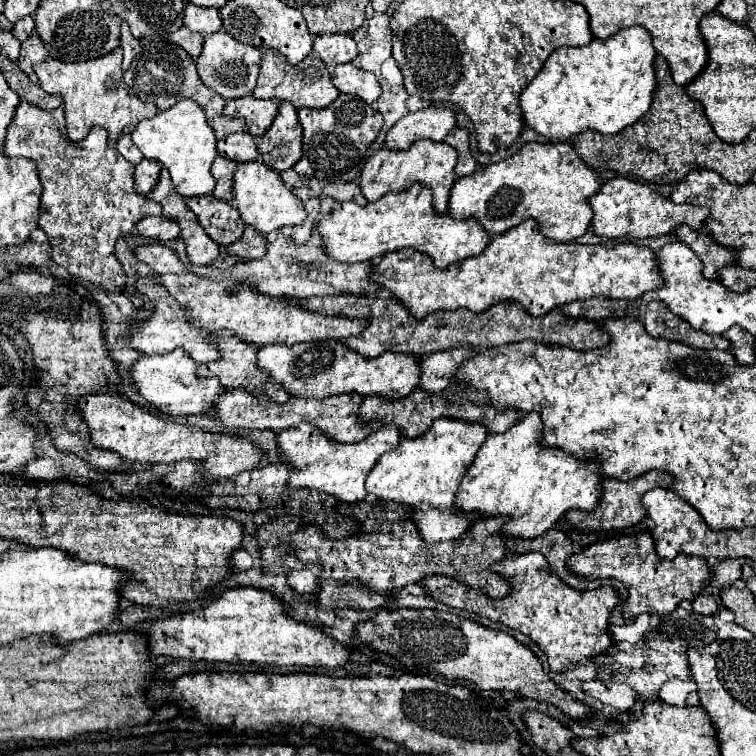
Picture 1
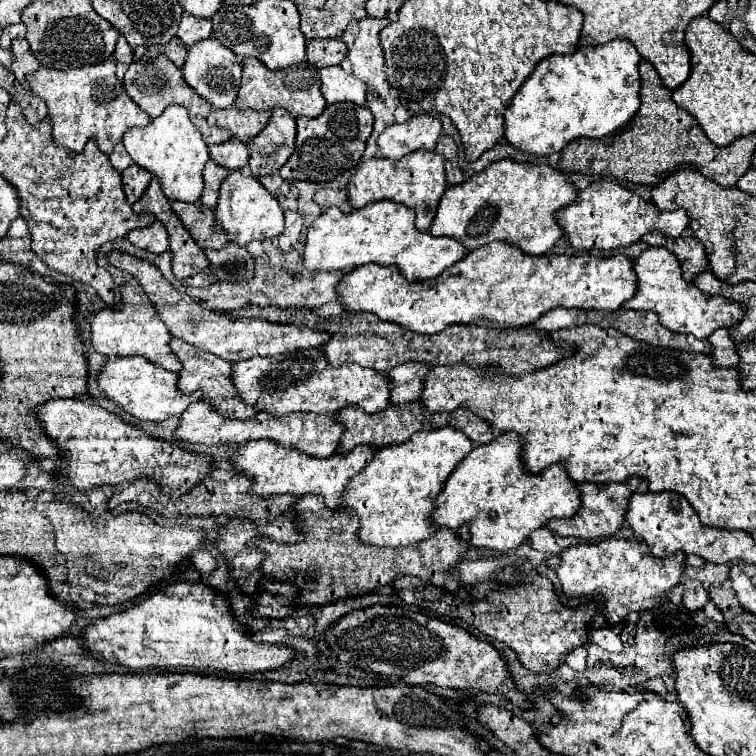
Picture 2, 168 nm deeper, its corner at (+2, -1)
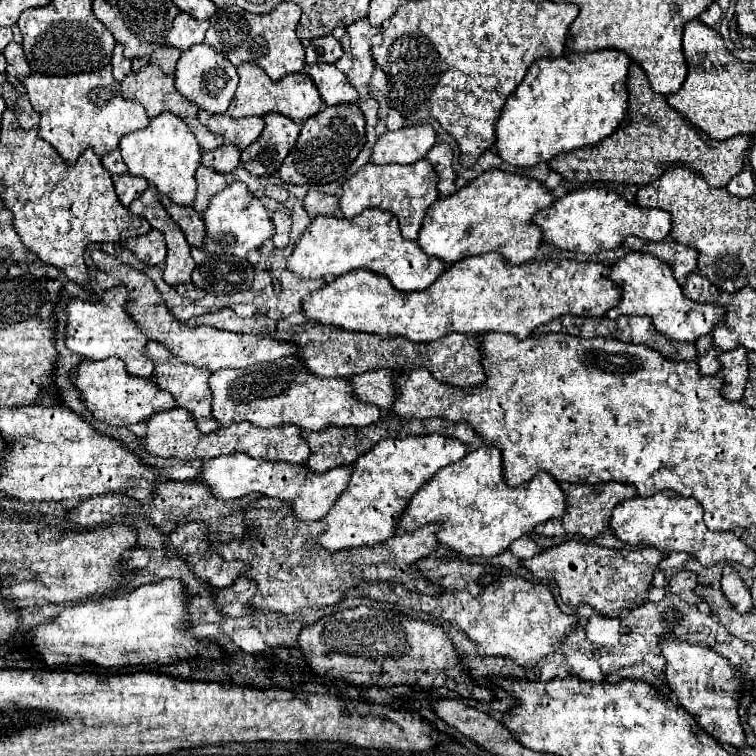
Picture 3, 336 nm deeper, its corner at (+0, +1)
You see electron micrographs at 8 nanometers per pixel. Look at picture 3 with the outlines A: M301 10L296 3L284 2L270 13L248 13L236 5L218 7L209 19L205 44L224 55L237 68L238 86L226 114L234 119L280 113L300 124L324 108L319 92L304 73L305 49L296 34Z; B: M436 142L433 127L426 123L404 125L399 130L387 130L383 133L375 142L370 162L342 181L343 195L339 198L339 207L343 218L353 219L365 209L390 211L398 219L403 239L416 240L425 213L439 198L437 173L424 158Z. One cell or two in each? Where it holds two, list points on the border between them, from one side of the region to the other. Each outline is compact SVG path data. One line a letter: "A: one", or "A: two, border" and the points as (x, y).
A: two, border (236, 67), (242, 62), (252, 62), (273, 80), (278, 80), (288, 74), (303, 70)
B: two, border (424, 158), (409, 164), (377, 164), (369, 162)

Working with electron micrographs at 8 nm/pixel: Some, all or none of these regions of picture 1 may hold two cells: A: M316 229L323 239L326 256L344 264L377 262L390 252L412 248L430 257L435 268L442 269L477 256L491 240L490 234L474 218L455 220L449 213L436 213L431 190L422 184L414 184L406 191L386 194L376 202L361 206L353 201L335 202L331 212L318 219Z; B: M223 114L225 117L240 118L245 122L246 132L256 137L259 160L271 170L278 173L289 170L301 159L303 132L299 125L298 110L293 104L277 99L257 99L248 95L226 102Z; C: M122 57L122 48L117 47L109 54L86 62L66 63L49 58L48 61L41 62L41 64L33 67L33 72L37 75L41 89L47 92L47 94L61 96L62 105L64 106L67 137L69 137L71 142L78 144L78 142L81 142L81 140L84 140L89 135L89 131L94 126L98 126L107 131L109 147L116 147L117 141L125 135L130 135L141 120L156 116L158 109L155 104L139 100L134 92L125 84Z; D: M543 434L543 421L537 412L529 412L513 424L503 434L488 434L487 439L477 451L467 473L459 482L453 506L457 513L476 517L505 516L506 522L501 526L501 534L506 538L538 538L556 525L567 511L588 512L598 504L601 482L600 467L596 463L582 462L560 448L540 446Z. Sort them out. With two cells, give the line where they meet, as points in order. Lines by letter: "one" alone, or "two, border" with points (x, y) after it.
A: one
B: two, border (281, 102), (267, 129), (256, 139)
C: one
D: one

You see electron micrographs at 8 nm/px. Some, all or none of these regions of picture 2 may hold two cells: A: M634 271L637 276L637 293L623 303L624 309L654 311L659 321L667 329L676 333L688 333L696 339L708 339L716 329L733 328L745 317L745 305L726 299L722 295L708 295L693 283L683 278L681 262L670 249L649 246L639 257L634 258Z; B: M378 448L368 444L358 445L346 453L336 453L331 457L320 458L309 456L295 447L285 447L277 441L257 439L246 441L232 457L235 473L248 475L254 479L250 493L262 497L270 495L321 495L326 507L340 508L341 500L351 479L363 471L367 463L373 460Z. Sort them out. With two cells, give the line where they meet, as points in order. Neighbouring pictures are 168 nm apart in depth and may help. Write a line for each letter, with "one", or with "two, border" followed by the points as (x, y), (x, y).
A: one
B: one

